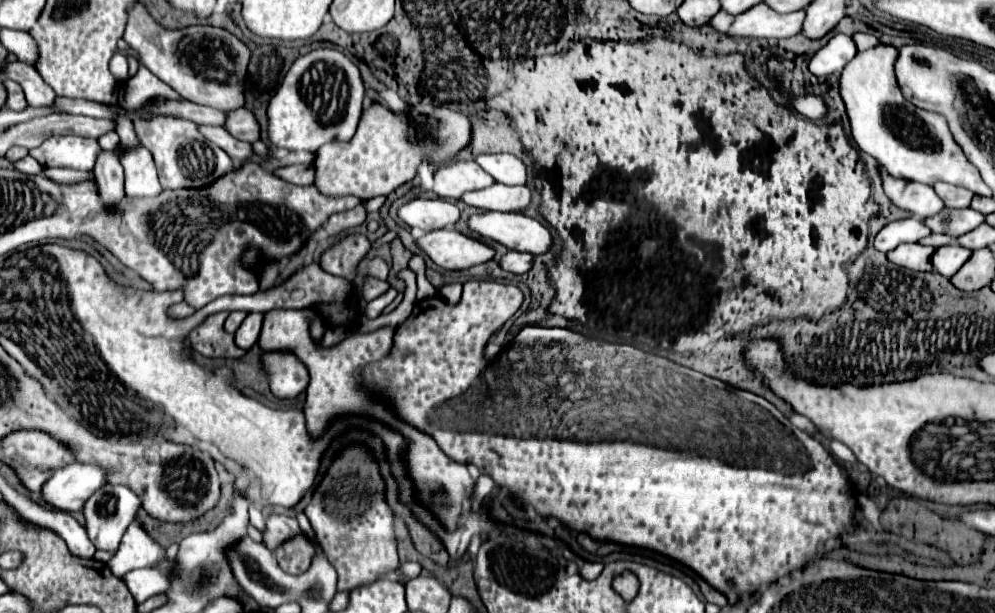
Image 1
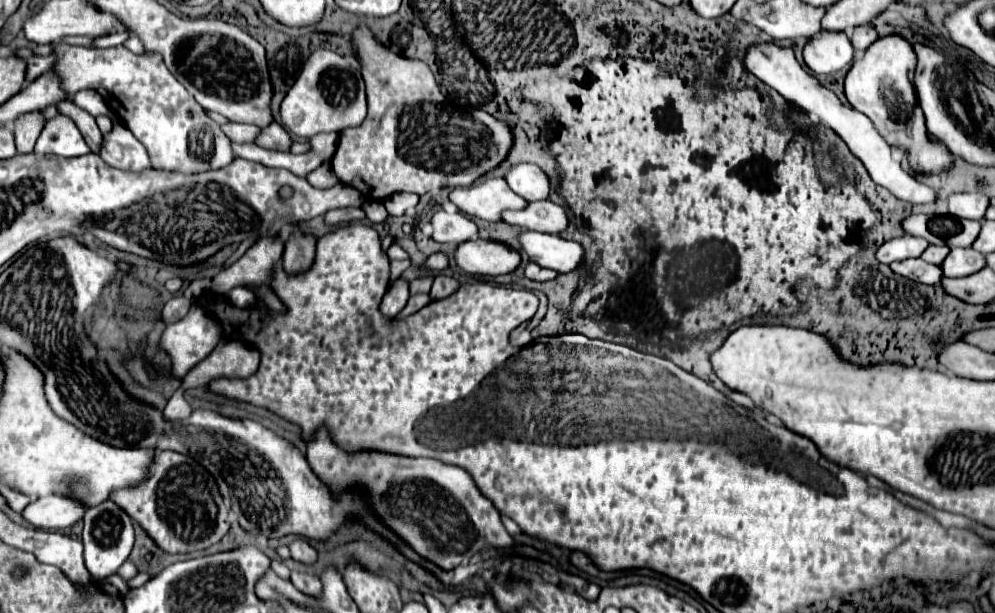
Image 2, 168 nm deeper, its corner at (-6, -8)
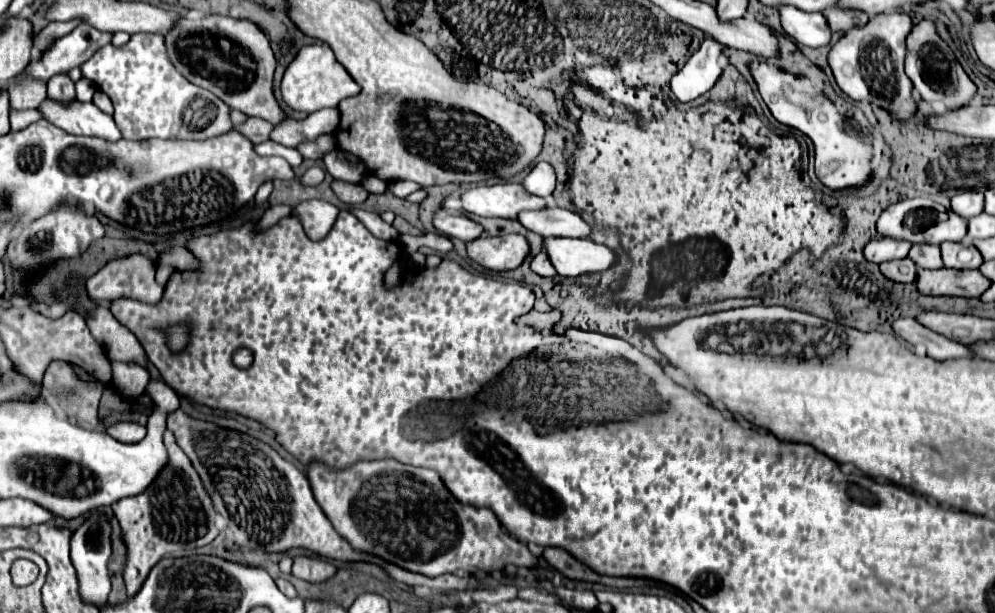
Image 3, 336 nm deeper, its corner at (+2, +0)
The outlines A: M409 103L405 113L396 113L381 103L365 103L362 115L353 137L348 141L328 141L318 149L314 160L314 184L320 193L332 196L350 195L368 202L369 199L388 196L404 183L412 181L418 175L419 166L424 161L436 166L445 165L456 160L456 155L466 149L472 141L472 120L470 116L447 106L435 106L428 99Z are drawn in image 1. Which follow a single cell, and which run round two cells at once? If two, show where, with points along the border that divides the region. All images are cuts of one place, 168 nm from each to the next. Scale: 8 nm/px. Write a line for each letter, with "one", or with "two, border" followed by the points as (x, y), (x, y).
A: one

